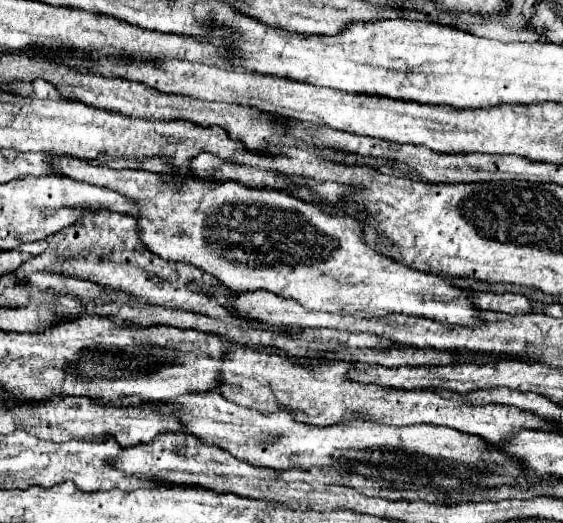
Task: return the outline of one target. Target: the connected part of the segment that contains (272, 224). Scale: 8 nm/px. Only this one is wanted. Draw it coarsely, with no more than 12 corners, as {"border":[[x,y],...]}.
{"border":[[52,157],[142,245],[310,311],[474,325],[468,293],[282,191]]}

